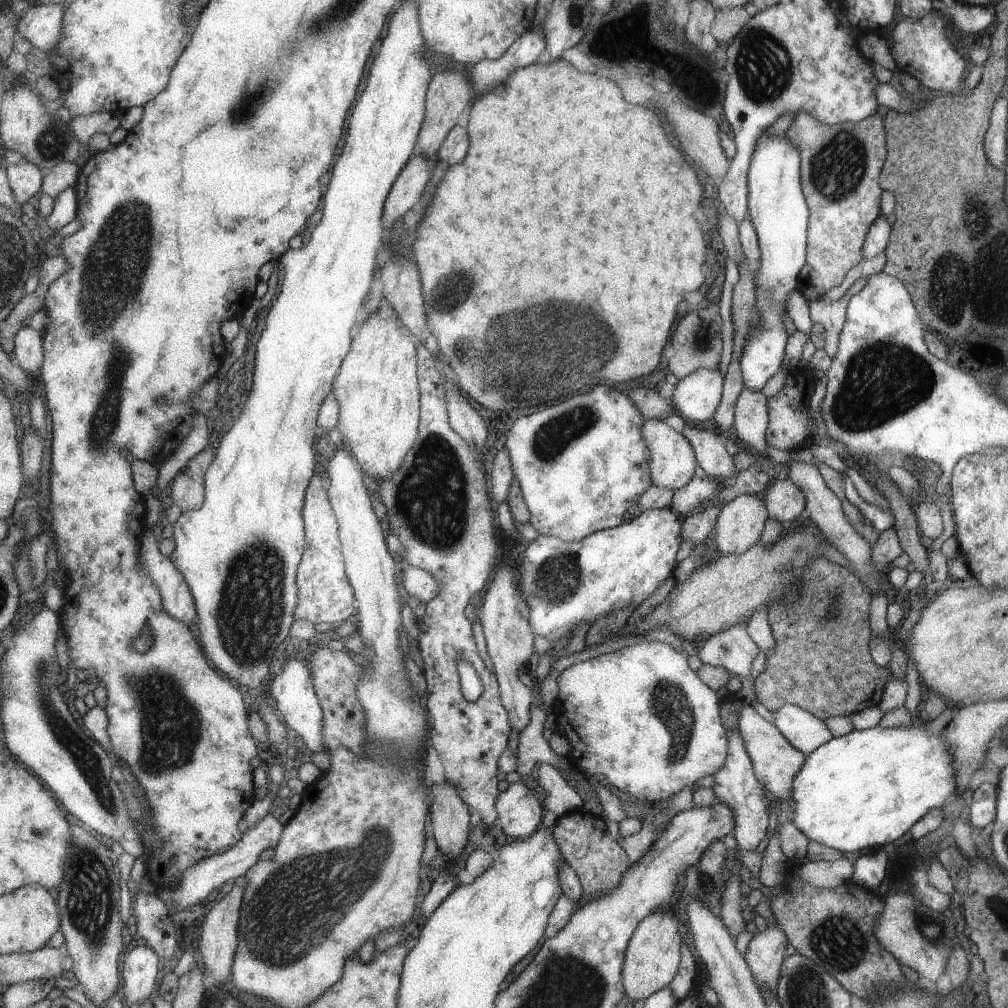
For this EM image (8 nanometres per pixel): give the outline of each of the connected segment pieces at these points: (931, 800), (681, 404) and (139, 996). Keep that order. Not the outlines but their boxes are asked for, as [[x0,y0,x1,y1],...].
[[790,720,955,854],[670,364,723,426],[121,944,161,1005]]

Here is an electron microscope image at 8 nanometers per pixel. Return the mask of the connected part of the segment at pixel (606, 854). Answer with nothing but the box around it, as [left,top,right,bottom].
[552,809,629,894]

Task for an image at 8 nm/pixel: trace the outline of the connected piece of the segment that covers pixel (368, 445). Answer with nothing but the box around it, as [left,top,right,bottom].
[332,311,419,483]

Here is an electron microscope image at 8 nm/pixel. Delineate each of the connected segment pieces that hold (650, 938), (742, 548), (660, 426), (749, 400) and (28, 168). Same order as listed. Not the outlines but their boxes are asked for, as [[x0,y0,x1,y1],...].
[[622,909,685,1003],[711,494,768,554],[642,419,698,491],[733,387,768,455],[7,161,46,207]]

